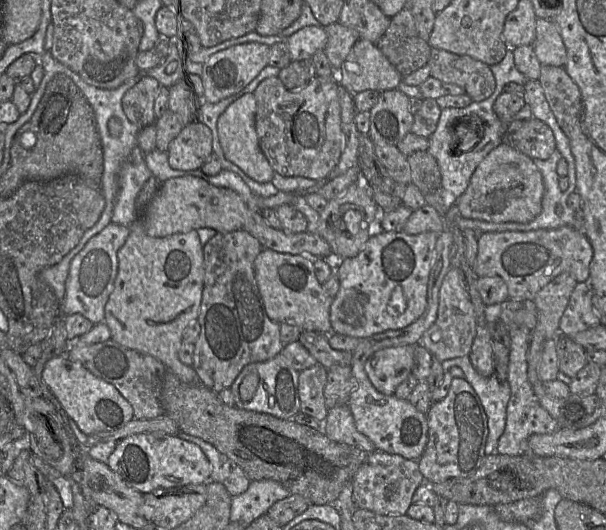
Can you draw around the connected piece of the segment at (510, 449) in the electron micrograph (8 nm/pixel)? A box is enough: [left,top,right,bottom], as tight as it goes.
[496,328,560,456]

